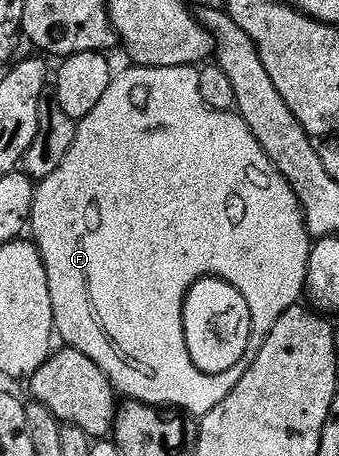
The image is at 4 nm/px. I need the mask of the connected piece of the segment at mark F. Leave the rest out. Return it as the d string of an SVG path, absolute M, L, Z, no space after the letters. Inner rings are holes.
M134 66L129 69L124 71L119 78L118 75L111 77L108 92L104 92L100 104L96 104L96 108L92 108L92 112L88 112L88 116L84 116L77 123L74 143L72 148L68 148L68 156L64 156L60 168L56 168L52 176L43 178L37 183L29 233L44 260L44 268L48 272L48 292L52 296L52 316L57 337L63 338L66 341L63 343L69 349L84 352L84 356L88 356L92 364L96 364L105 372L119 395L159 408L179 406L187 415L201 416L212 412L212 408L216 408L220 400L224 400L234 391L236 384L240 384L240 376L244 376L252 360L256 360L276 320L280 320L280 316L284 316L288 308L297 306L303 301L312 239L310 231L306 228L306 217L302 214L302 206L298 203L298 197L294 195L294 189L287 184L284 176L280 176L272 160L268 160L264 148L260 148L248 124L244 124L244 120L236 112L210 110L208 104L204 104L204 96L200 96L200 76L195 67ZM202 278L219 278L232 284L232 288L236 288L236 292L240 292L240 296L248 300L248 308L254 315L254 327L250 333L248 348L240 364L232 364L228 372L205 374L200 368L196 368L186 347L184 336L186 294Z

